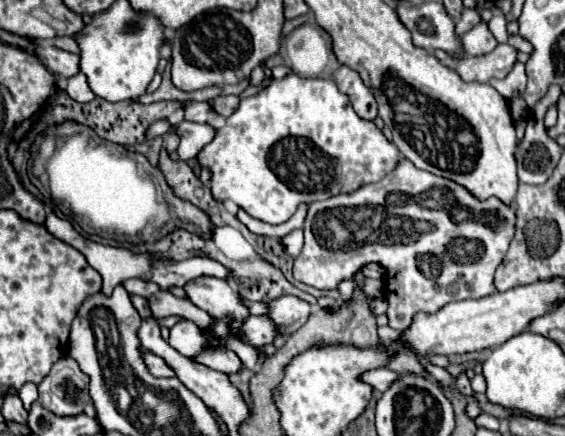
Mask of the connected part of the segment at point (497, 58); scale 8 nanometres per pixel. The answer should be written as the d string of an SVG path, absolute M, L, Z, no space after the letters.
M498 44L486 56L462 56L456 58L456 72L466 82L488 82L490 78L506 78L508 72L514 68L518 50L510 44Z

